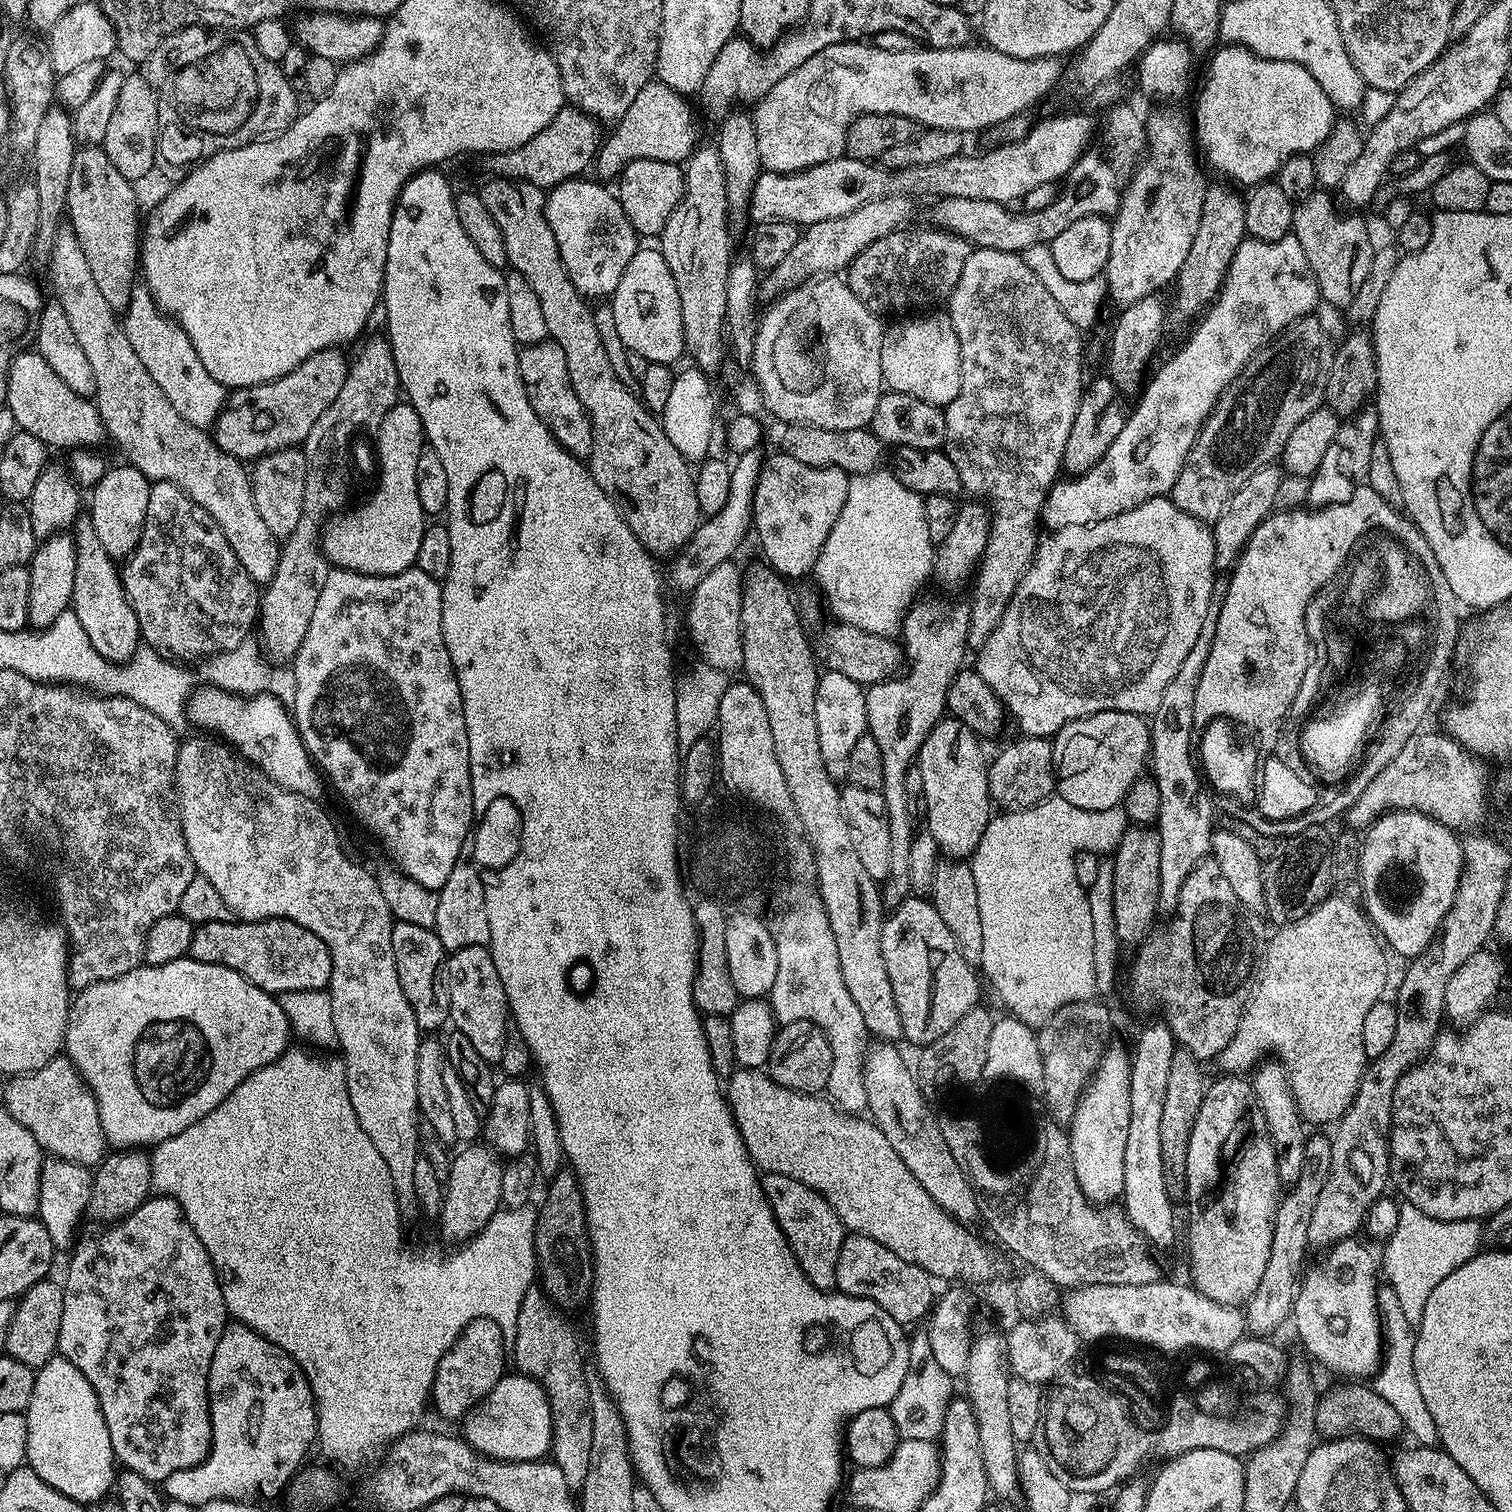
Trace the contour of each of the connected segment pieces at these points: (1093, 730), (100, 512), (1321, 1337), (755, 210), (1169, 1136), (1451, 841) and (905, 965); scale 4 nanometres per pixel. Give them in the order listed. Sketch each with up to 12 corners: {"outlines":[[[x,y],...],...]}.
{"outlines":[[[1099,712],[1052,740],[1056,792],[1123,805],[1145,775],[1145,717]],[[109,467],[91,489],[90,519],[106,554],[138,546],[152,484]],[[1327,1249],[1292,1302],[1305,1350],[1344,1378],[1384,1355],[1378,1264]],[[1048,116],[985,156],[889,170],[847,154],[761,171],[747,215],[807,226],[894,194],[1012,206],[1094,140]],[[1179,1046],[1162,1105],[1162,1170],[1186,1192],[1186,1150],[1206,1087],[1201,1061]],[[1390,811],[1363,833],[1362,907],[1403,958],[1430,946],[1461,837]],[[928,898],[882,926],[903,1039],[941,1038],[981,977]]]}

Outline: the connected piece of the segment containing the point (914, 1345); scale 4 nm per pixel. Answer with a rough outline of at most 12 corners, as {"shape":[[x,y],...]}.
{"shape":[[927,1331],[910,1366],[890,1411],[901,1440],[939,1441],[954,1378]]}

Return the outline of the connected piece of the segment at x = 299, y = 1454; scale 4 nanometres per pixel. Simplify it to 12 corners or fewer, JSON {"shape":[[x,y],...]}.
{"shape":[[229,1323],[212,1449],[162,1481],[198,1506],[285,1491],[318,1440],[296,1359]]}

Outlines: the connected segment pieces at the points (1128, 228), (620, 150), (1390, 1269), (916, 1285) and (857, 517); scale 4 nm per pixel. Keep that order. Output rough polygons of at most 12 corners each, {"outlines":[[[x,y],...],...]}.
{"outlines":[[[1145,119],[1111,221],[1117,309],[1175,281],[1206,191],[1191,125]],[[649,81],[592,167],[615,181],[642,158],[685,163],[700,142],[685,97]],[[1399,1207],[1382,1276],[1418,1326],[1434,1286],[1481,1251],[1479,1220]],[[845,1235],[836,1288],[911,1326],[933,1277],[882,1242]],[[851,477],[814,569],[835,619],[895,637],[933,572],[924,497]]]}

